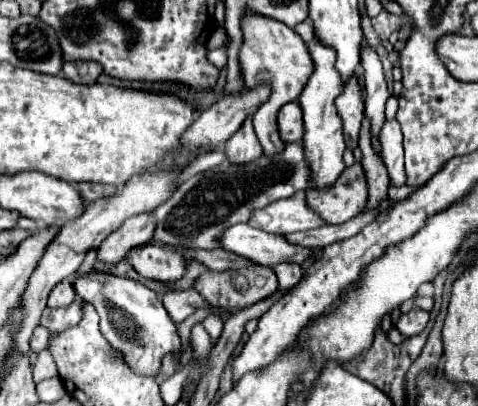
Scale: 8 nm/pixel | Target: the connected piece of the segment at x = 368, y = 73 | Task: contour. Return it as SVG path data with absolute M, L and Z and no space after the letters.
M361 41L361 67L365 71L365 115L371 119L371 133L373 133L373 149L379 153L379 129L383 127L385 115L385 101L389 99L387 81L383 75L383 67L379 61L379 55L373 47L367 45L367 41Z

